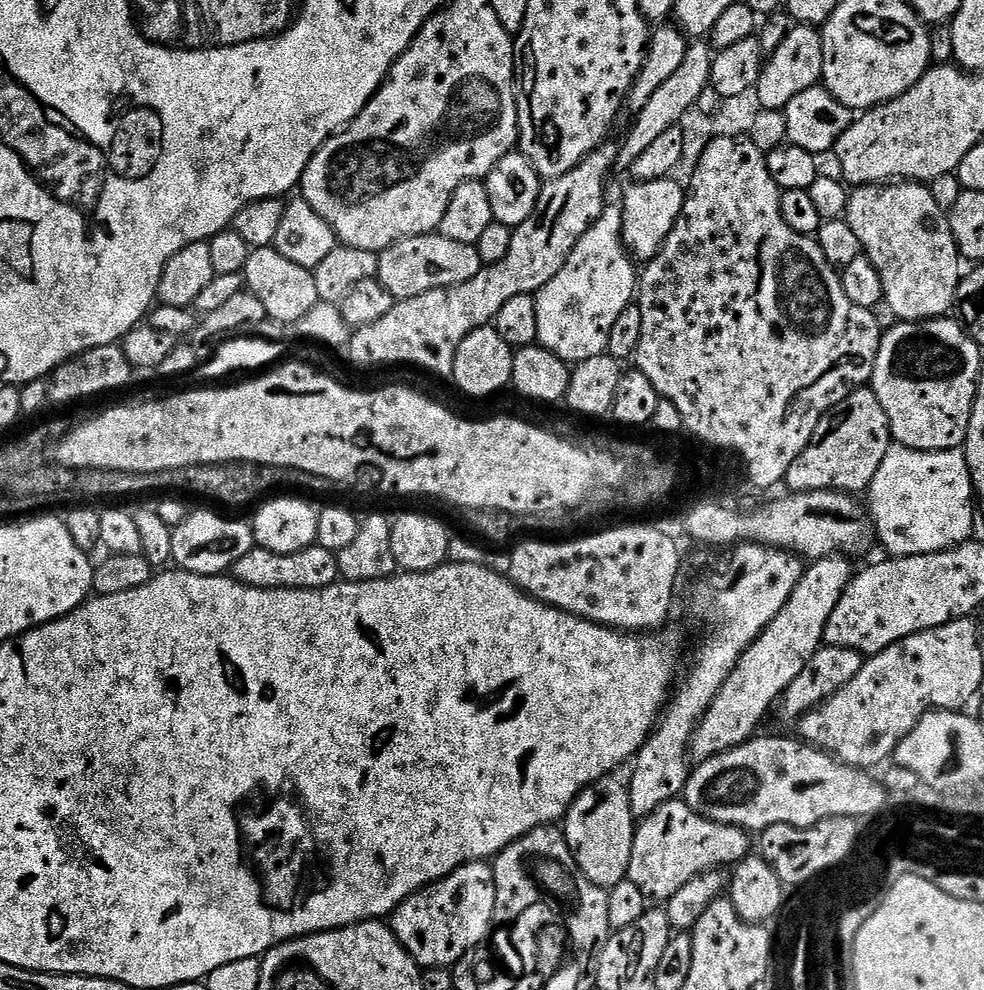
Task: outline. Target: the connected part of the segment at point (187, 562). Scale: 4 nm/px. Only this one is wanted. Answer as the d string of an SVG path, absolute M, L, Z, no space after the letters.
M189 511L179 524L172 530L174 538L174 550L172 560L175 567L181 572L193 572L203 576L225 575L238 562L238 558L246 558L250 550L254 547L254 537L251 523L245 520L227 520L224 516L219 516L216 512L192 512Z

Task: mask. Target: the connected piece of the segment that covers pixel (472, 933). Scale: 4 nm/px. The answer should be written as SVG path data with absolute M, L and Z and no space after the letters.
M484 862L463 864L460 868L455 868L446 878L438 881L437 884L429 884L421 892L413 894L405 904L400 905L391 917L390 927L402 942L404 949L415 958L417 964L425 969L447 968L456 966L456 963L471 948L478 947L477 949L479 949L489 939L494 927L492 919L495 909L496 887L491 867Z

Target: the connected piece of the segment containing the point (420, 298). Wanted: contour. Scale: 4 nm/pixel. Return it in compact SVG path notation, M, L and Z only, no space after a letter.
M605 142L581 164L545 183L540 190L536 213L515 228L510 254L506 254L502 262L481 267L470 282L429 292L420 290L409 300L396 302L388 314L378 318L378 322L363 325L348 341L349 362L360 368L376 368L379 364L421 364L440 376L451 377L456 351L465 336L476 328L489 327L510 298L539 292L558 270L562 270L574 246L603 214L608 175L617 164L617 145Z

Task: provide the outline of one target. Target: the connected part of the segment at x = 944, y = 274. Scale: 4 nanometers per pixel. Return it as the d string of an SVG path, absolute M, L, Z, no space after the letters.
M885 182L857 187L848 197L846 219L858 234L860 247L874 262L884 287L884 304L900 322L938 320L953 311L962 279L962 257L950 230L948 212L934 202L931 187L920 182Z

